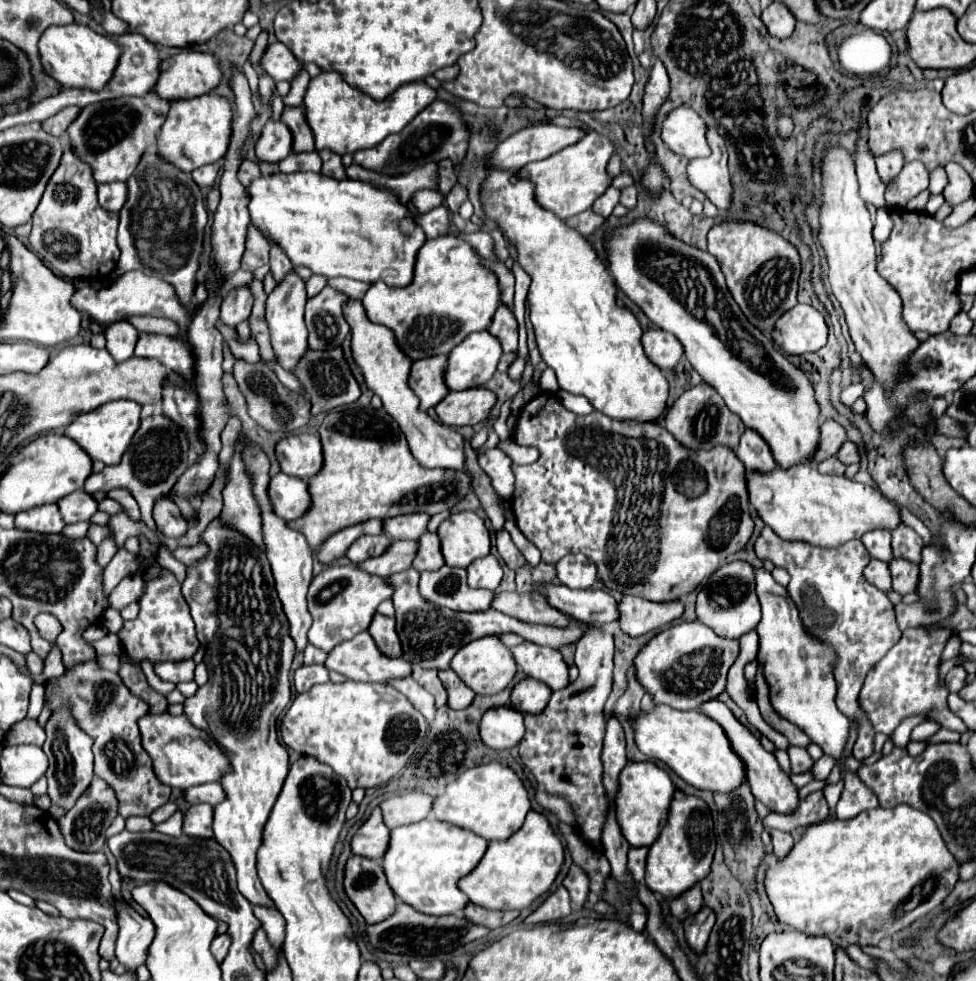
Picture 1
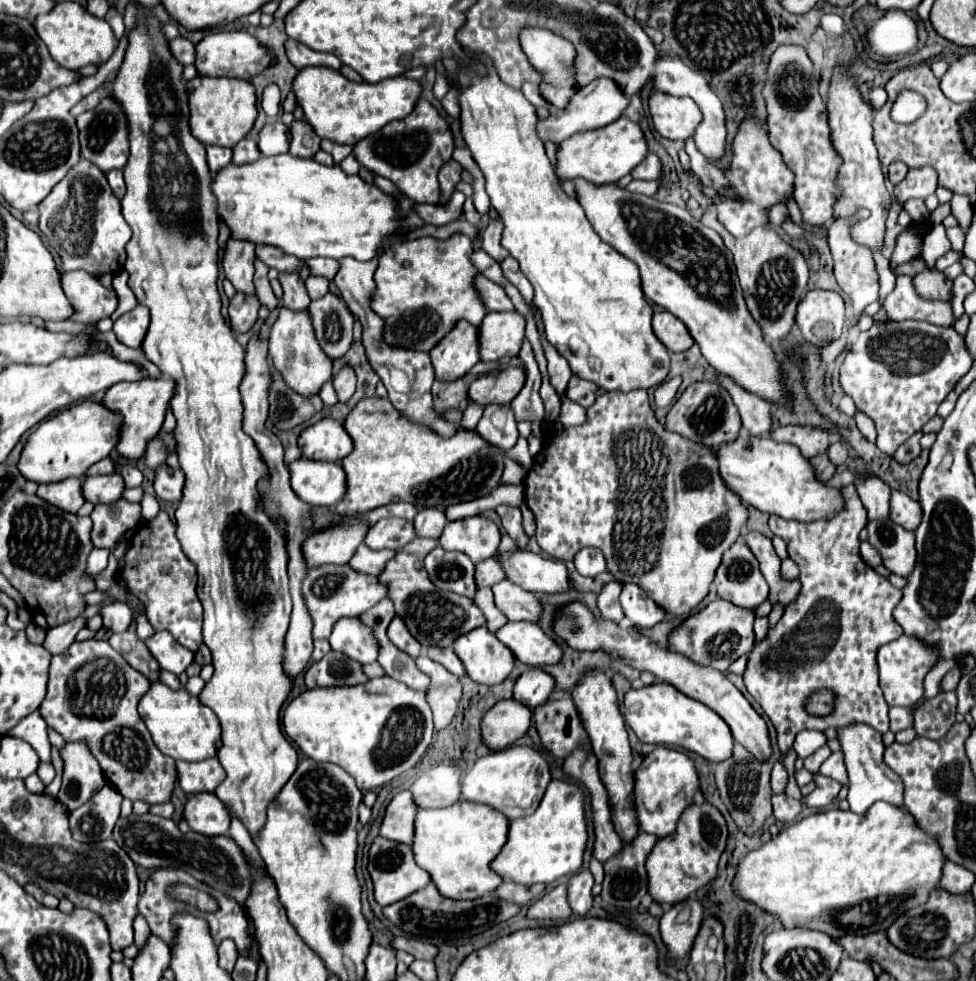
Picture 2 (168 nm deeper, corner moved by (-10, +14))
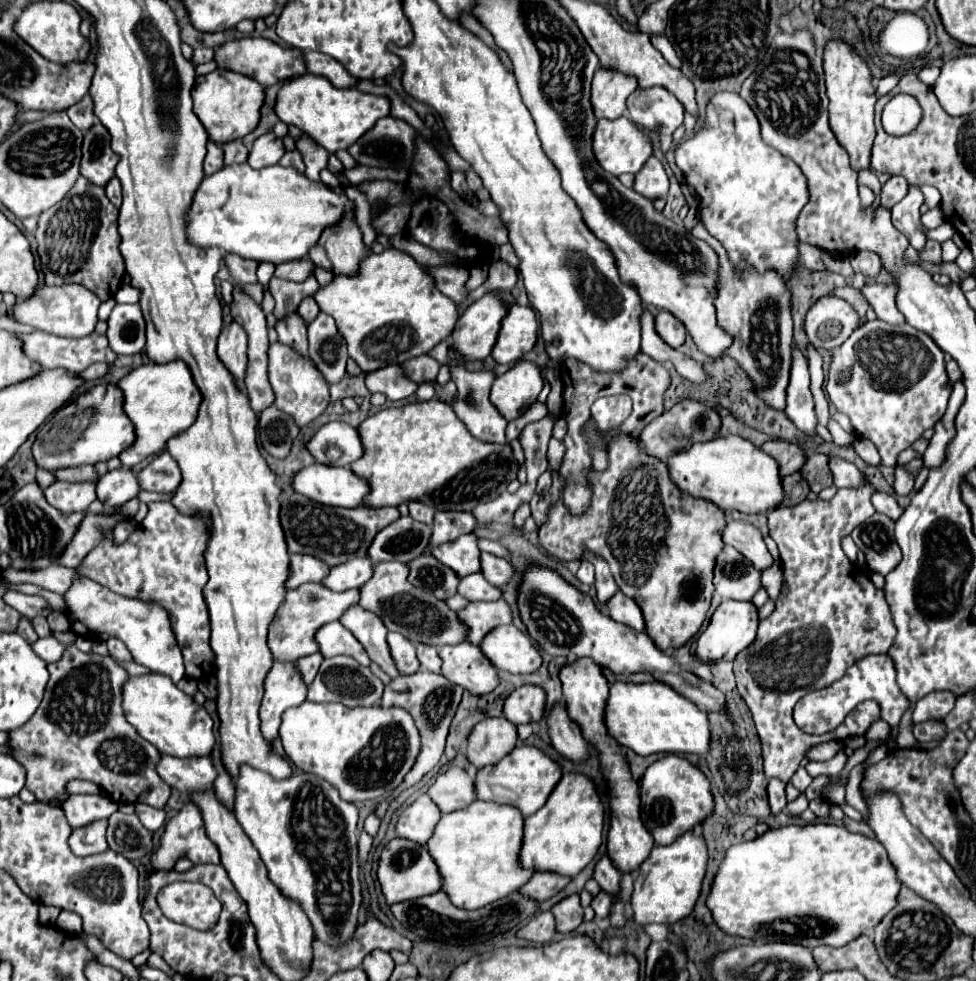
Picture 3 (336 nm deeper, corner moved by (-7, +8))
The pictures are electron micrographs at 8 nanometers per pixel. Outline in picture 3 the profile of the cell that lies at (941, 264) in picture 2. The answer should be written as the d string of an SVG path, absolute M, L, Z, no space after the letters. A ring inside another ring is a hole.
M909 186L907 196L891 208L893 226L899 232L903 232L907 236L909 244L919 252L925 248L925 236L921 234L921 220L919 220L919 216L921 216L919 208L921 208L923 202L925 202L925 198L923 198L921 188Z

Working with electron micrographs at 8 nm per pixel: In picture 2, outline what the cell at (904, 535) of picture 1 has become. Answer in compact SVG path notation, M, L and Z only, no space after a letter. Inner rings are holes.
M892 492L890 496L890 518L906 530L916 530L920 524L920 504L904 492Z

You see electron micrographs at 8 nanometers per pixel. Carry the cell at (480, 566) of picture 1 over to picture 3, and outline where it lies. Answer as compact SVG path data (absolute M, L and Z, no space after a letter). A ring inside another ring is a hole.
M475 572L475 574L469 574L461 580L457 592L461 596L465 596L467 600L471 602L477 602L477 600L497 600L503 596L503 592L495 586L491 586L485 576L481 576L481 572Z

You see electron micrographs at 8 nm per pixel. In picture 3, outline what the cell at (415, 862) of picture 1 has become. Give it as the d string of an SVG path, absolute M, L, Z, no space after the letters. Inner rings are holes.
M475 800L467 808L443 814L425 844L441 872L443 892L457 908L475 910L519 890L533 872L517 866L523 838L523 816L517 808Z

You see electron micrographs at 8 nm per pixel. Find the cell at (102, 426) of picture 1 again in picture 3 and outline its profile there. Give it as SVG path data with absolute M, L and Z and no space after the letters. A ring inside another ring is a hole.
M181 360L169 364L149 362L147 366L141 366L125 378L121 378L117 386L123 392L123 410L135 426L135 442L119 454L119 460L125 464L125 468L133 468L149 456L161 452L169 436L183 432L197 418L201 394L191 378L189 368Z

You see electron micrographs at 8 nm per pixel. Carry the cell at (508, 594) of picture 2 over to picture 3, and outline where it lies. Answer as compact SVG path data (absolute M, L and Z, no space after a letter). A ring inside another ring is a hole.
M505 598L493 602L471 602L465 610L459 612L459 616L469 624L469 640L473 644L479 644L483 636L487 636L493 628L513 622L511 608L505 602Z

